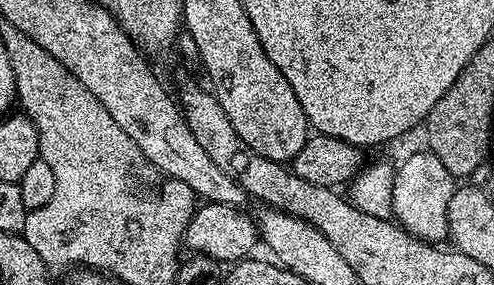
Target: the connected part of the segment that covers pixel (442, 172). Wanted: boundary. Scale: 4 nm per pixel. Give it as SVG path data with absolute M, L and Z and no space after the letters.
M430 150L409 155L396 167L393 184L394 219L412 236L429 242L439 242L448 235L447 218L449 199L456 189L455 178L449 174L441 160Z

